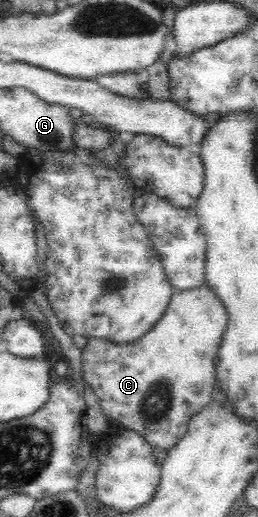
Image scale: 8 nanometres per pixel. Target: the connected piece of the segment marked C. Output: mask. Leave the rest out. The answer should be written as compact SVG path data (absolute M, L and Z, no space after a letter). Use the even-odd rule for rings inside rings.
M208 284L186 292L174 292L166 312L144 336L131 343L89 338L81 349L83 380L96 393L102 413L118 427L141 433L152 446L166 453L188 430L188 423L218 397L216 357L227 327L227 312Z

